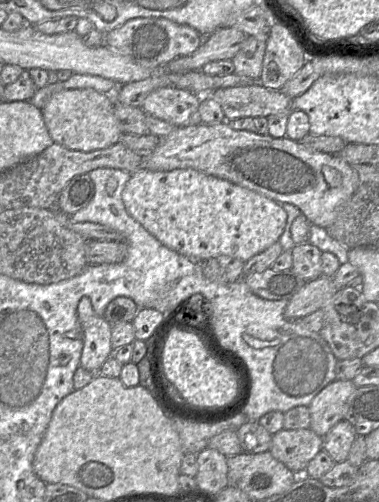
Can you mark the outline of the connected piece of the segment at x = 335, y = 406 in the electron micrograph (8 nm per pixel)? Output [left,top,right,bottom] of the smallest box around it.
[309,379,356,437]

